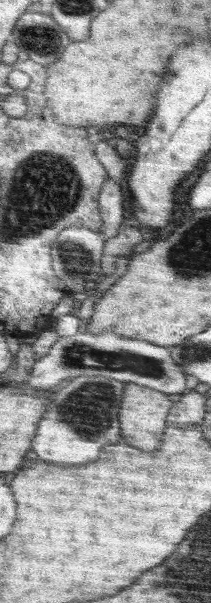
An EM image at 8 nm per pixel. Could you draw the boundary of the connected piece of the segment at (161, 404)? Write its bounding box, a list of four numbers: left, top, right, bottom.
[120,383,172,450]

